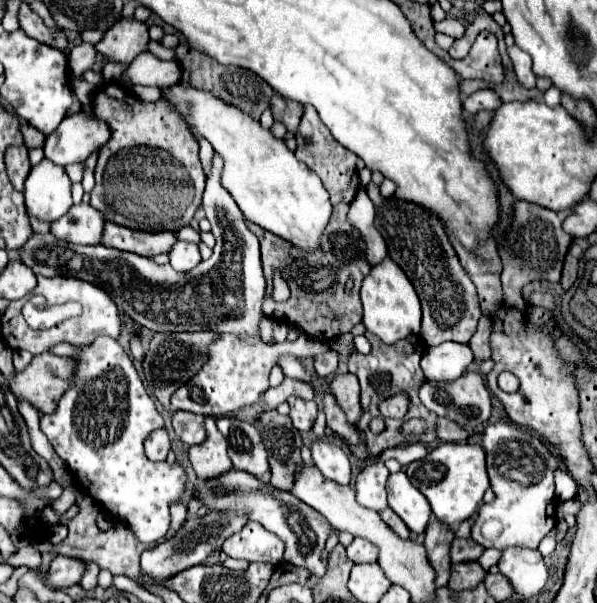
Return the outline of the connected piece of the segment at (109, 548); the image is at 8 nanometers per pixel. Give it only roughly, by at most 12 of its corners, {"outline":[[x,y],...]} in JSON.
{"outline":[[84,492],[68,536],[40,552],[92,560],[112,574],[136,580],[146,546],[130,528],[98,530],[100,508]]}

